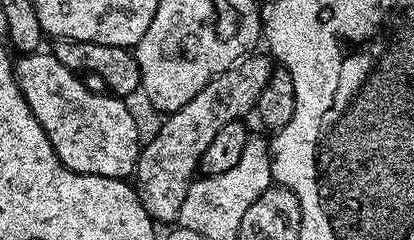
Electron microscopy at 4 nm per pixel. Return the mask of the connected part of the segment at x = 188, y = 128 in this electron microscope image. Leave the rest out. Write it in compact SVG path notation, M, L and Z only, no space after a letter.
M255 53L236 63L232 68L220 72L184 108L175 114L165 115L161 119L162 127L154 134L150 143L143 145L138 152L138 161L132 170L132 185L138 194L144 212L155 224L162 222L177 223L184 196L190 183L200 170L200 163L208 144L227 124L243 121L246 113L253 111L260 100L260 92L268 85L268 76L272 76L275 63L269 53Z

